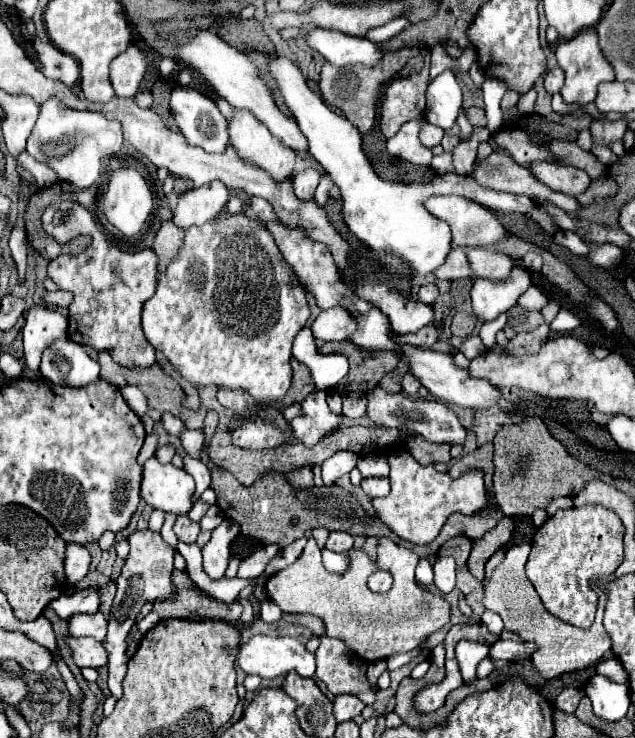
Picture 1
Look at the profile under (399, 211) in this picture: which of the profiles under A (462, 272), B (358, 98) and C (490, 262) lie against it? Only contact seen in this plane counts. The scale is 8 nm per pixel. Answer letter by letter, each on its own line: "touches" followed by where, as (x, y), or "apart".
A: touches (444, 262)
B: touches (353, 124)
C: apart

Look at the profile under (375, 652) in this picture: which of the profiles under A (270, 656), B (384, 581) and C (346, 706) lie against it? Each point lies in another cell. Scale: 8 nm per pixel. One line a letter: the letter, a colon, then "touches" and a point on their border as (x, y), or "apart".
A: apart
B: touches (377, 572)
C: apart

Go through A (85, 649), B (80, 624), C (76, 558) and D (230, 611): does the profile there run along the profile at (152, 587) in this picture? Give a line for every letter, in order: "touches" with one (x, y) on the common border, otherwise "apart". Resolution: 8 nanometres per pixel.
A: touches (105, 651)
B: touches (106, 629)
C: apart
D: touches (172, 586)

